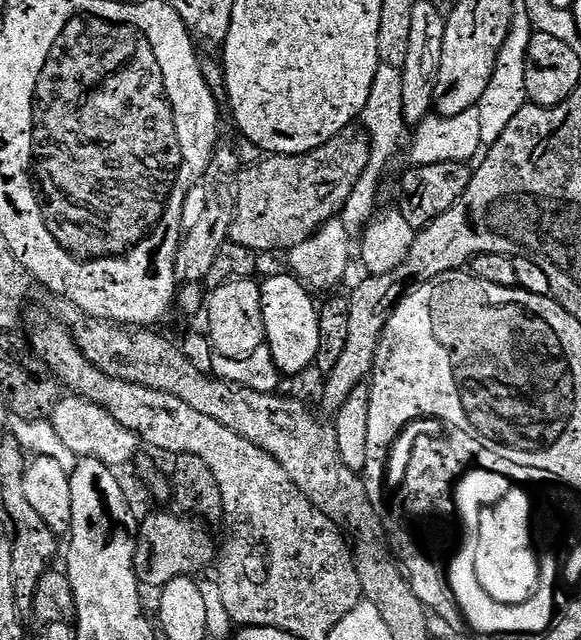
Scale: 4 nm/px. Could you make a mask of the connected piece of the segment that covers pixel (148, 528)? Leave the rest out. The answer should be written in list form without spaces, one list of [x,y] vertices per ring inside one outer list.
[[[153,512],[148,521],[140,523],[133,547],[133,571],[146,587],[160,588],[173,578],[193,578],[216,563],[219,546],[216,541],[213,543],[208,528],[201,523],[204,521],[185,518]]]

